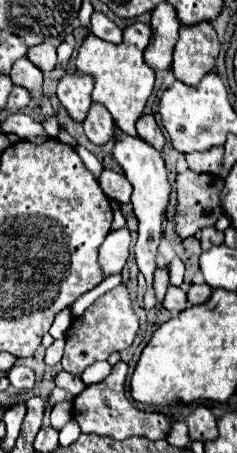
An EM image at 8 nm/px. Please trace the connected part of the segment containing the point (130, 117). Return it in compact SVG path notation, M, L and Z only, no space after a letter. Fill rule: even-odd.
M143 22L129 24L123 30L121 44L101 40L95 34L87 34L87 38L83 40L79 48L77 62L75 62L75 70L79 74L91 74L95 78L93 102L105 104L107 110L113 114L115 124L127 134L137 134L135 122L143 114L143 108L153 92L155 74L143 62L143 50L147 48L149 40L151 40L151 26Z

